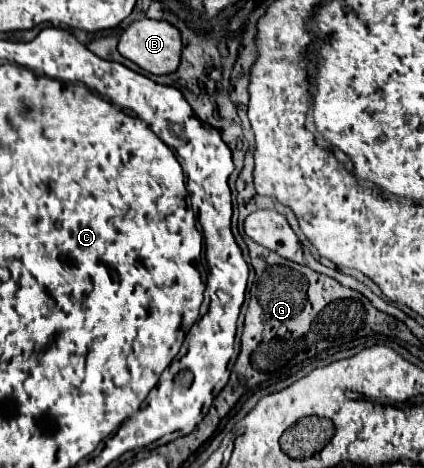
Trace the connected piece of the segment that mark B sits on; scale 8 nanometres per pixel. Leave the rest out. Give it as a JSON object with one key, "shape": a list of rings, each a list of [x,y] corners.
{"shape":[[[151,18],[135,20],[133,24],[129,24],[129,28],[121,34],[121,40],[119,40],[119,54],[129,58],[139,68],[143,68],[151,74],[175,72],[181,62],[181,48],[183,48],[181,32],[165,20],[151,20]]]}

